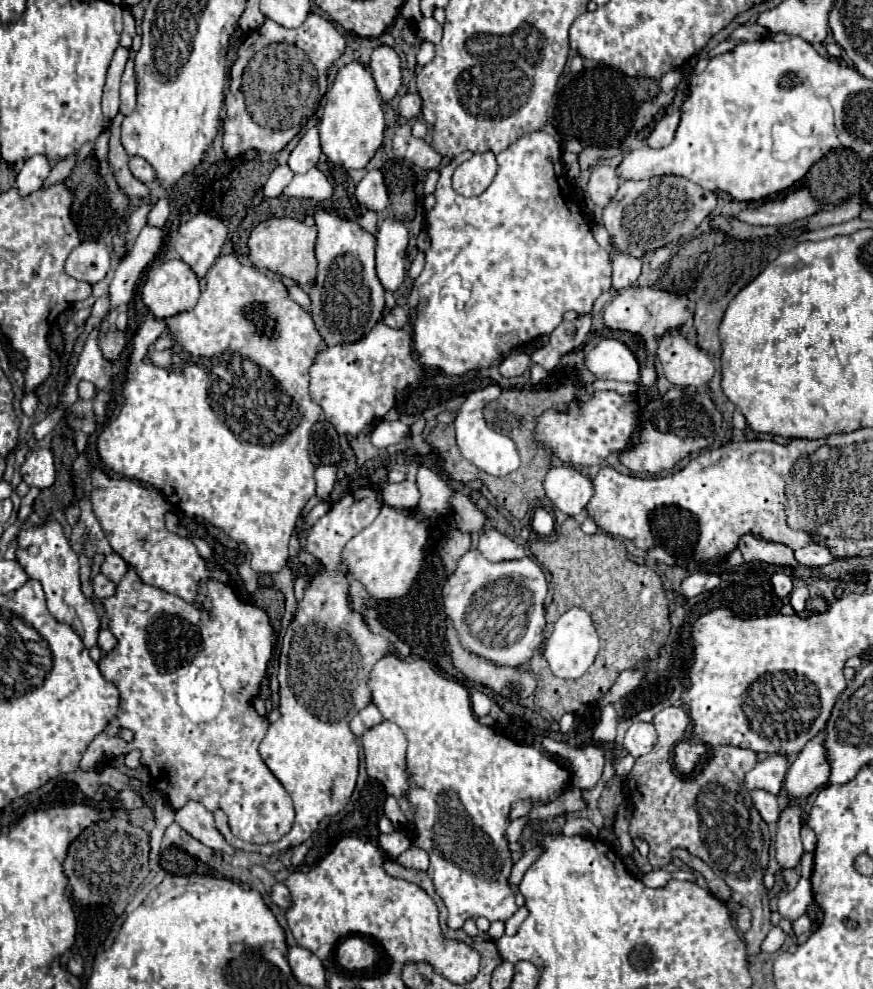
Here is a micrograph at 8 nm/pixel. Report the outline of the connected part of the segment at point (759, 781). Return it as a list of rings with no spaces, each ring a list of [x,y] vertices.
[[[779,754],[767,756],[753,770],[749,770],[745,774],[745,788],[747,790],[761,788],[771,794],[779,794],[787,768],[789,768],[789,764],[783,756],[779,756]]]

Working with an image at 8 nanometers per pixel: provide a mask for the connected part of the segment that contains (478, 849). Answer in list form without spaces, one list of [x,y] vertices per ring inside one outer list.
[[[385,656],[373,666],[367,684],[371,702],[379,708],[385,720],[395,722],[405,732],[409,742],[405,762],[409,774],[407,800],[413,810],[411,824],[417,832],[417,836],[411,838],[411,844],[429,854],[431,864],[427,874],[447,906],[447,926],[459,930],[467,918],[477,920],[479,916],[485,916],[489,922],[505,922],[517,912],[515,892],[509,886],[513,862],[509,842],[505,840],[511,804],[519,800],[529,800],[533,804],[549,804],[557,800],[567,788],[569,772],[535,746],[517,744],[495,728],[481,724],[471,710],[469,692],[461,684],[435,674],[427,660],[417,658],[407,662],[395,656]]]

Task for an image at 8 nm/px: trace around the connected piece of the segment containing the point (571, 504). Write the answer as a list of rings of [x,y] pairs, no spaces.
[[[573,466],[551,468],[543,480],[547,498],[567,516],[579,516],[591,500],[591,480]]]

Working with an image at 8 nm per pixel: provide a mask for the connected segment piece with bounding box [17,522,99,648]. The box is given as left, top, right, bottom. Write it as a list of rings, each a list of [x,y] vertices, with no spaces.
[[[49,522],[45,526],[31,526],[23,524],[21,534],[19,534],[19,548],[17,548],[17,560],[21,560],[21,566],[25,568],[29,578],[35,578],[41,582],[45,596],[47,596],[47,608],[49,612],[59,620],[69,624],[83,640],[87,648],[97,644],[97,634],[99,634],[99,616],[83,592],[81,592],[81,582],[79,582],[79,560],[77,554],[73,552],[69,540],[63,534],[61,524]]]

